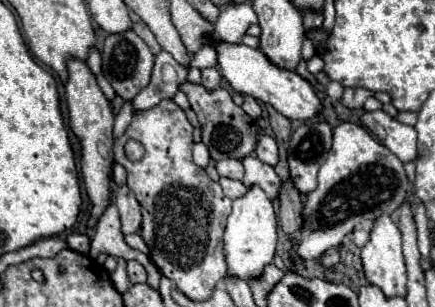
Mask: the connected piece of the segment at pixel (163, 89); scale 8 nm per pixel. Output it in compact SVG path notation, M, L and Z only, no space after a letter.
M161 51L155 57L155 67L149 85L133 99L135 111L151 109L161 99L171 99L179 91L179 85L186 81L187 74L188 69L177 65L177 61L167 51Z

